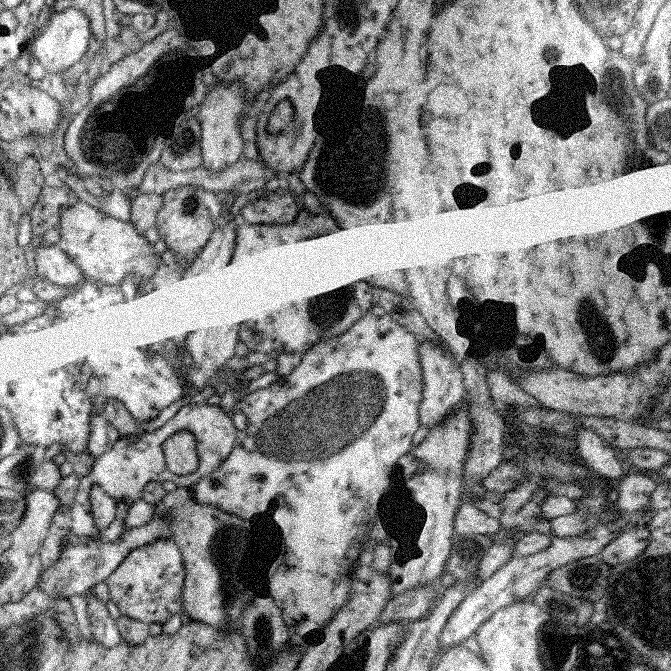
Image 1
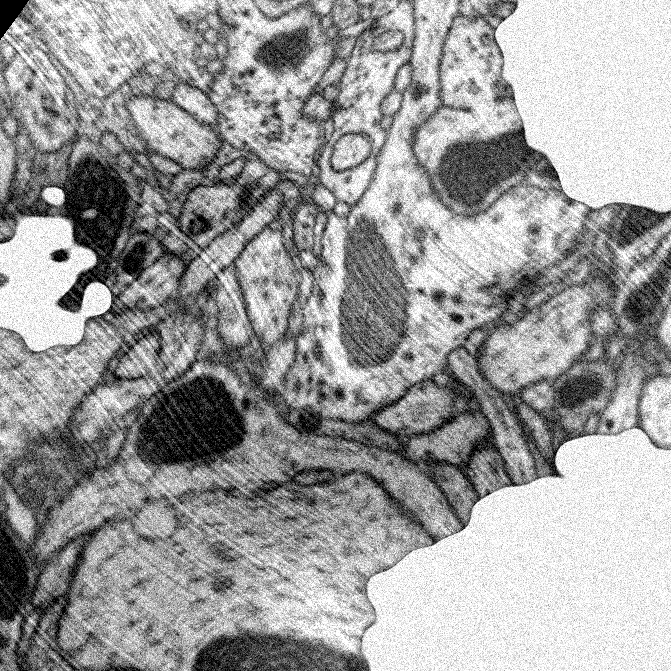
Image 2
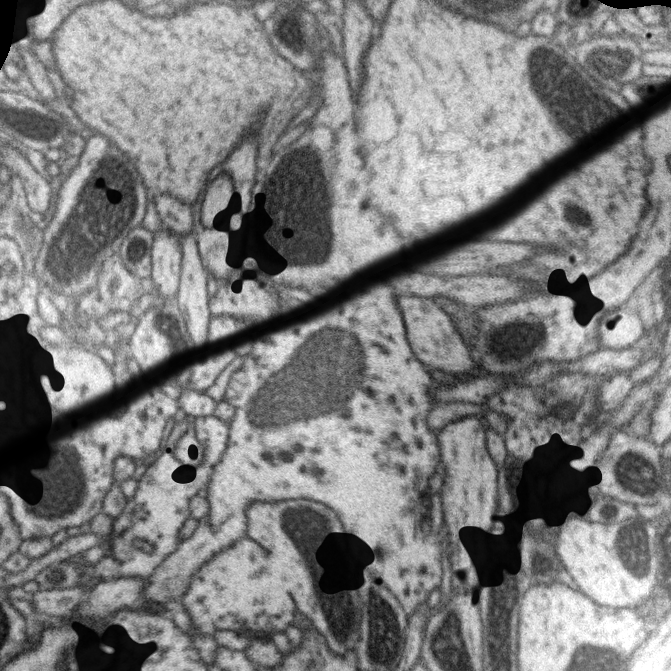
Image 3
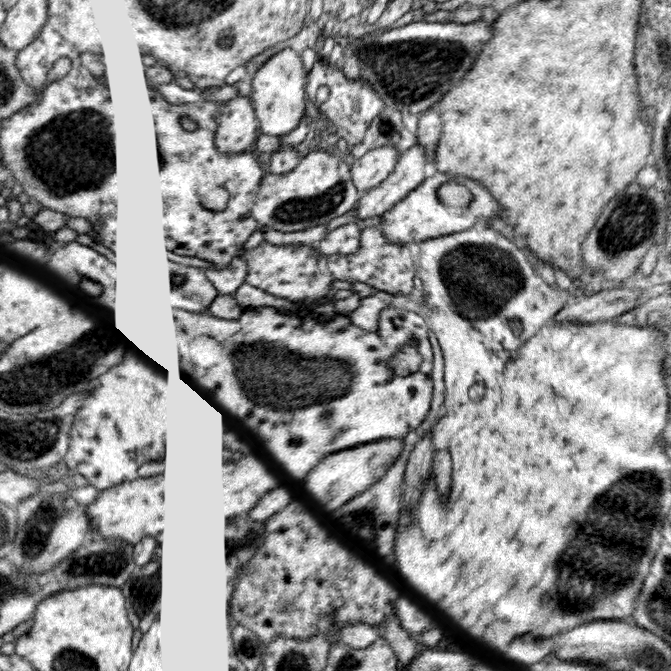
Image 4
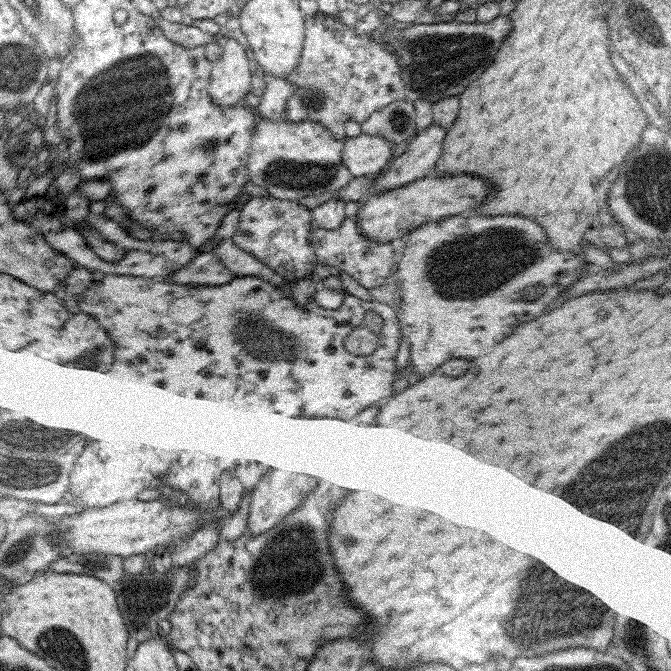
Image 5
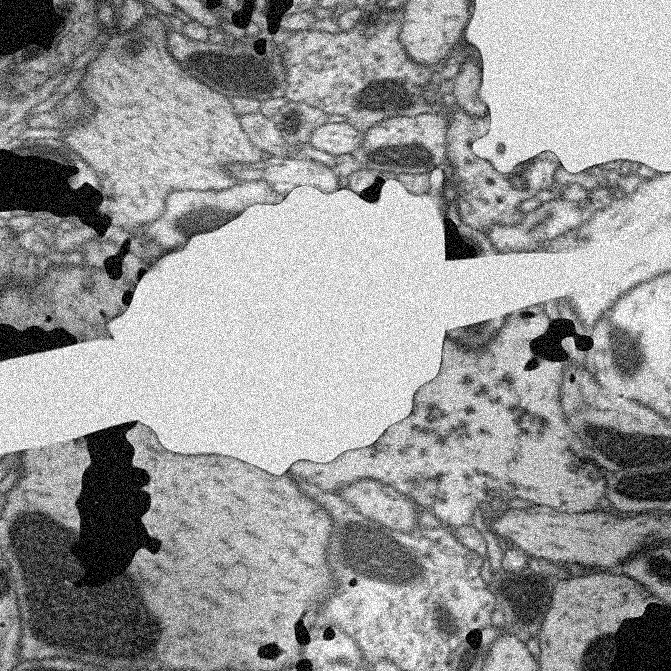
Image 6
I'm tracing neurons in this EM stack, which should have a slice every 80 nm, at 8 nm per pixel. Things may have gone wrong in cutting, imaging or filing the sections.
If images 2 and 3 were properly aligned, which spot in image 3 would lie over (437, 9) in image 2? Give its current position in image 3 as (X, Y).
(165, 592)

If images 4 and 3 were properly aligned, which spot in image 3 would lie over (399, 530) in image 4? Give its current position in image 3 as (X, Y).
(506, 304)

